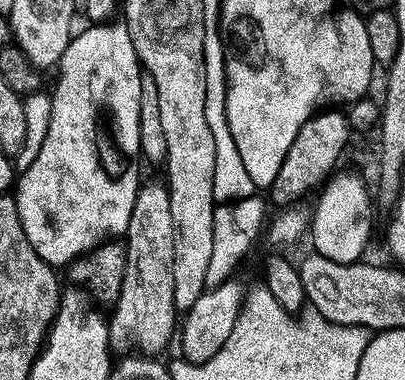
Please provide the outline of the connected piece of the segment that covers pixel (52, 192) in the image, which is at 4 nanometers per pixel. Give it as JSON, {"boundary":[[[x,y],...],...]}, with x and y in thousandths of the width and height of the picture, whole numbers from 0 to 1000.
{"boundary":[[[264,55],[249,66],[215,68],[215,82],[195,79],[183,100],[173,105],[168,129],[158,139],[148,168],[153,200],[143,208],[143,232],[128,239],[133,274],[128,276],[128,329],[119,337],[119,361],[109,371],[109,392],[99,392],[99,413],[79,424],[79,445],[52,453],[40,482],[40,532],[49,582],[59,592],[59,613],[69,613],[69,634],[79,634],[79,655],[99,666],[99,676],[136,708],[170,705],[207,671],[252,647],[257,639],[289,632],[309,621],[316,592],[326,582],[326,550],[336,550],[336,518],[341,500],[356,479],[351,463],[351,429],[356,411],[346,382],[346,255],[351,253],[351,200],[356,179],[341,155],[336,118],[326,118],[326,97],[316,87],[309,58]]]}

